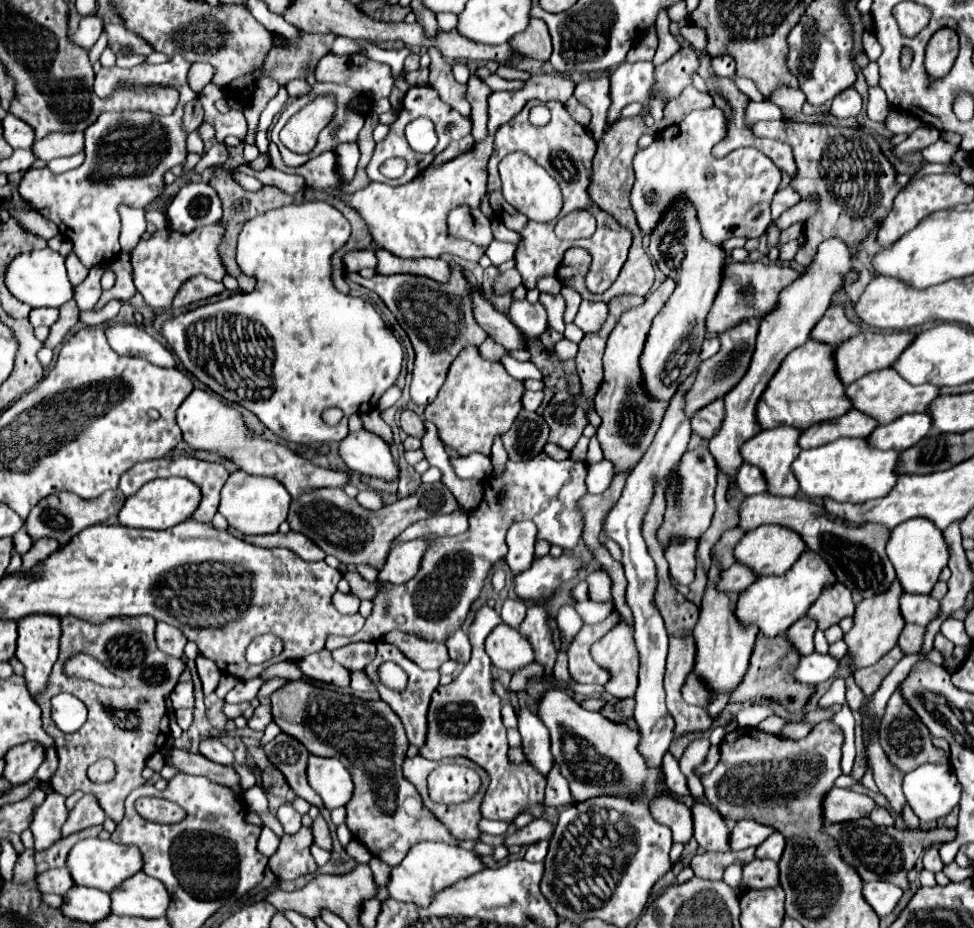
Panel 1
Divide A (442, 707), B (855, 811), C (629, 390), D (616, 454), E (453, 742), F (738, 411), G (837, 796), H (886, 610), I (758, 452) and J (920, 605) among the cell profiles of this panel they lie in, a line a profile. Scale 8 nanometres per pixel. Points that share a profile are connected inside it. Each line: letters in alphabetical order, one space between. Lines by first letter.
A E
B G
C D
F
H
I
J

